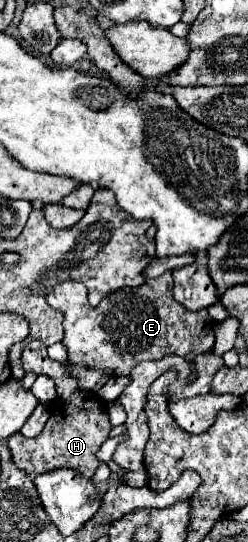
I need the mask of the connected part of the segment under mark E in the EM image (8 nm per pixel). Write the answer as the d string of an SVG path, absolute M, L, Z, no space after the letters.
M165 271L157 279L147 279L139 287L119 289L97 307L89 305L85 287L75 281L49 289L47 303L65 315L63 345L67 347L69 363L103 371L109 377L129 375L137 363L165 355L179 355L191 361L215 345L215 321L207 309L193 313L173 299L173 271Z

